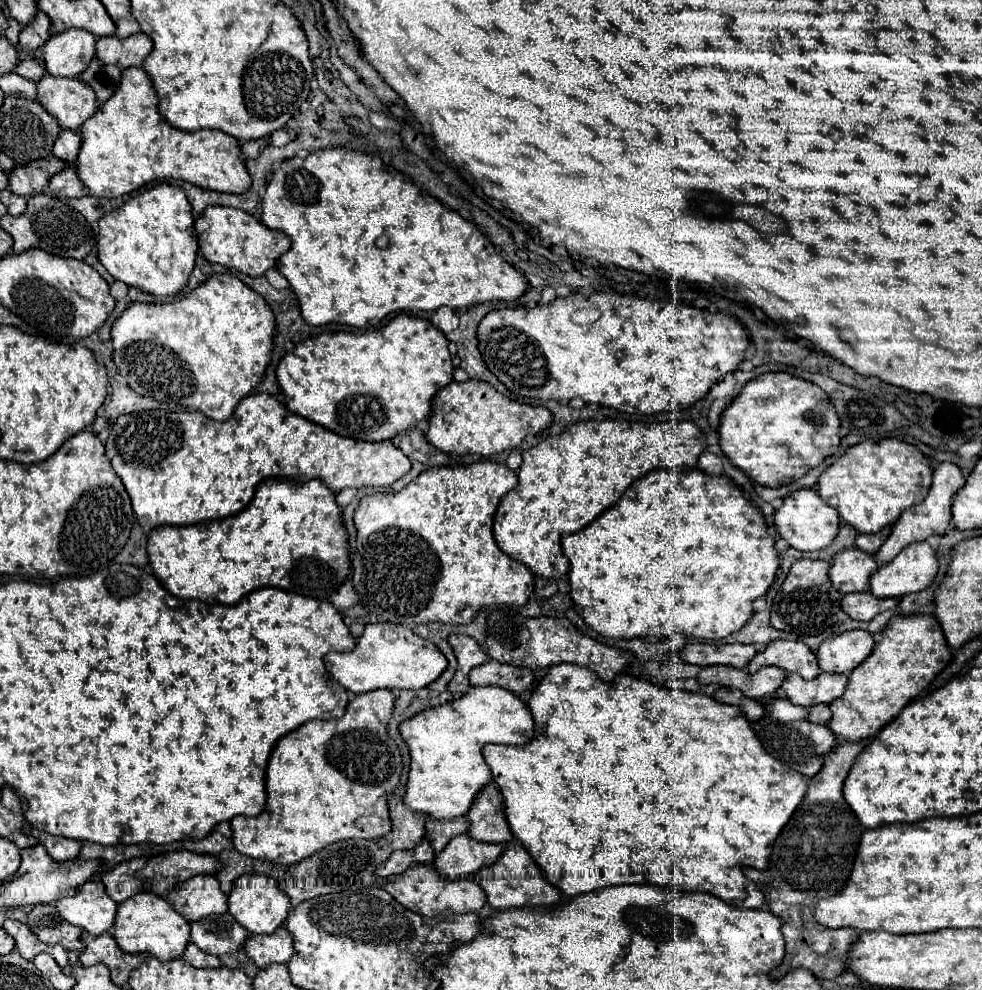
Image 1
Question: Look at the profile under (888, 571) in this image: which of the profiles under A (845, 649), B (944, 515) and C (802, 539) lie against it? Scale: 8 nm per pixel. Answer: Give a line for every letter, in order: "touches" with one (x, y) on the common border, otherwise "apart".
A: apart
B: touches (902, 549)
C: apart

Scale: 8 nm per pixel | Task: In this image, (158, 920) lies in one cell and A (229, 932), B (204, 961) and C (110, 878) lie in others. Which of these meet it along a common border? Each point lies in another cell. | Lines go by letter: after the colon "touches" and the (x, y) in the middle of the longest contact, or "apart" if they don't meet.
A: touches (189, 932)
B: touches (184, 948)
C: touches (143, 890)

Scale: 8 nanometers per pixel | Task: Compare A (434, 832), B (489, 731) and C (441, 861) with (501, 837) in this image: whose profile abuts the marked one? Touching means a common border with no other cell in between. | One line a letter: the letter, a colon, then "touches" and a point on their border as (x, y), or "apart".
A: touches (468, 824)
B: touches (475, 795)
C: touches (484, 841)

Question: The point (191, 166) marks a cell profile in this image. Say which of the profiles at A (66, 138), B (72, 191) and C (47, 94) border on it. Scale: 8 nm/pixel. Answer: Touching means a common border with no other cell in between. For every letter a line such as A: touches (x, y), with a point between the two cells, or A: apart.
A: touches (79, 147)
B: touches (79, 178)
C: touches (88, 118)

